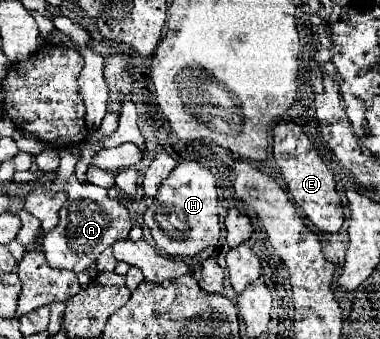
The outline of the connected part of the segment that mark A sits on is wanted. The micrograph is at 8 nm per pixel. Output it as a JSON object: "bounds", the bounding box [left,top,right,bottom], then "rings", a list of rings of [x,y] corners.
{"bounds":[43,182,133,272],"rings":[[[73,182],[67,188],[67,200],[59,212],[59,224],[55,226],[55,230],[51,230],[51,234],[45,234],[43,238],[43,252],[49,266],[59,270],[83,272],[97,262],[99,254],[105,248],[109,248],[117,240],[127,238],[131,226],[133,224],[127,208],[119,200],[109,200],[105,188]]]}

